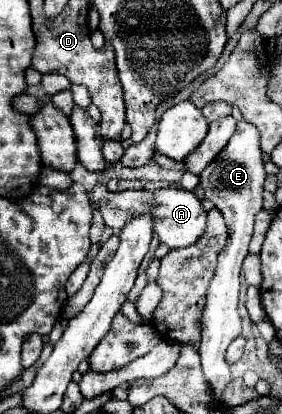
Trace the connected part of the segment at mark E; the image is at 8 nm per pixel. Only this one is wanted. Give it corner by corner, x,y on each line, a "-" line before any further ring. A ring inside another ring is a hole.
246,120
238,122
236,132
230,138
230,144
226,146
226,152
222,152
222,156
218,156
218,160
200,174
200,186
204,188
206,198
214,202
214,206
224,214
228,224
228,242
218,256
218,266
206,294
206,306
202,316
202,344
200,344
202,370
216,396
220,396
226,382
230,382
230,368
226,364
224,354
230,342
240,336
240,314
238,314
240,270
242,270
244,258
248,256
254,218
262,210
264,178
266,178
266,172
264,172
264,160
260,150
260,134
258,134
258,128
254,128

